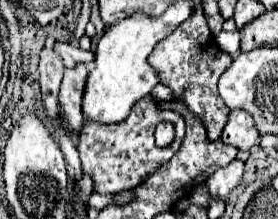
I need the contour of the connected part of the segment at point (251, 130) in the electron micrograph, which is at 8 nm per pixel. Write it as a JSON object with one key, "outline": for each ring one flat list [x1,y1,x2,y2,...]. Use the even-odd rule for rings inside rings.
{"outline":[[232,110,228,124,224,126,224,132,222,132,222,142,248,152,258,142,258,138,260,134,254,126,252,116,248,116,248,112,244,110]]}

